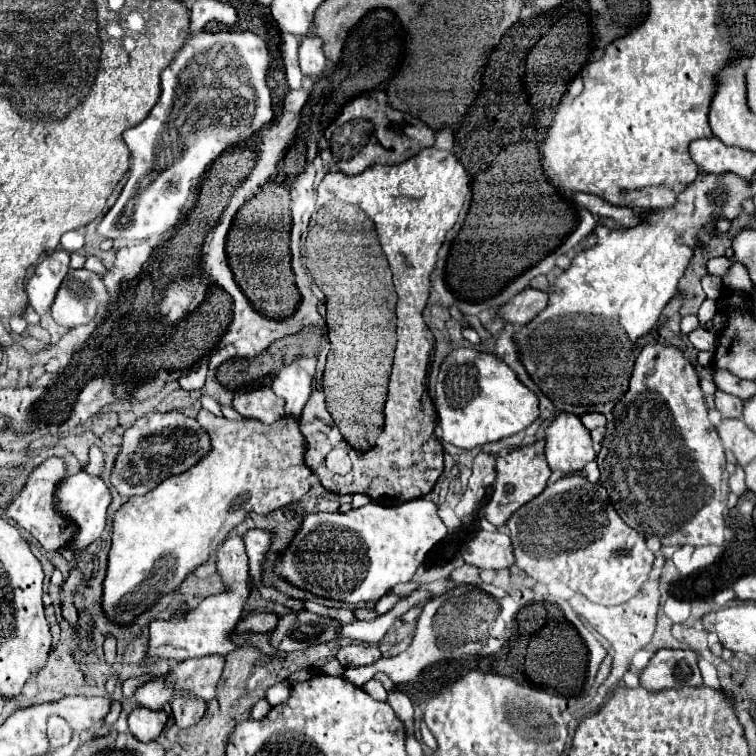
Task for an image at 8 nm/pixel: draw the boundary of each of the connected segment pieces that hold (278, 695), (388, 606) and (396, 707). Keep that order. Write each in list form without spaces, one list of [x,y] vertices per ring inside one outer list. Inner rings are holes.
[[[284,680],[284,682],[280,682],[280,684],[274,684],[270,690],[268,690],[268,694],[266,694],[266,700],[272,704],[272,706],[276,706],[276,704],[280,704],[280,702],[286,702],[290,698],[290,682],[288,680]]]
[[[387,594],[383,596],[375,606],[375,611],[378,615],[382,615],[391,610],[401,598],[394,594]]]
[[[390,690],[390,692],[388,692],[388,704],[392,706],[392,710],[396,712],[396,716],[398,716],[402,722],[410,720],[412,714],[414,714],[414,708],[412,708],[410,698],[400,690]]]

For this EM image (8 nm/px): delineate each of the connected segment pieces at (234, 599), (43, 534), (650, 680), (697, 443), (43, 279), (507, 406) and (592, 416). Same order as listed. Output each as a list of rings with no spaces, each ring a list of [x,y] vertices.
[[[242,536],[228,538],[218,554],[216,554],[216,572],[222,578],[224,592],[216,596],[204,598],[196,608],[182,616],[166,618],[166,620],[154,620],[150,622],[150,640],[144,654],[144,662],[152,664],[156,660],[188,660],[196,656],[210,656],[210,654],[228,654],[236,648],[236,644],[230,638],[230,632],[240,620],[240,614],[244,610],[246,600],[250,598],[250,574],[248,574],[248,556],[244,548]]]
[[[48,458],[44,460],[40,466],[36,466],[24,488],[10,500],[10,504],[4,506],[4,516],[14,520],[20,528],[28,530],[40,544],[46,552],[58,552],[62,548],[66,548],[72,538],[76,536],[76,526],[72,524],[72,520],[68,520],[66,516],[62,516],[58,510],[56,510],[56,488],[60,484],[60,480],[64,478],[66,474],[66,460],[64,458]]]
[[[658,650],[640,674],[640,684],[648,690],[672,688],[678,684],[700,686],[698,656],[694,650]]]
[[[664,344],[642,348],[630,376],[628,392],[614,406],[612,422],[606,424],[596,462],[600,482],[608,490],[614,510],[628,526],[642,530],[646,536],[658,536],[664,546],[704,546],[712,544],[712,538],[724,538],[724,508],[730,494],[724,446],[708,420],[698,374],[678,348]]]
[[[56,250],[48,254],[38,266],[34,276],[26,284],[26,292],[30,298],[30,306],[38,316],[44,316],[52,302],[54,296],[64,280],[64,276],[70,270],[70,256],[64,250]]]
[[[458,348],[444,358],[436,382],[436,408],[444,432],[442,440],[462,450],[522,432],[540,414],[538,396],[518,380],[506,362],[494,354],[468,348]]]
[[[590,412],[590,414],[582,414],[580,416],[582,424],[588,428],[588,430],[594,430],[598,426],[604,426],[606,424],[606,416],[604,414],[598,414],[598,412]]]

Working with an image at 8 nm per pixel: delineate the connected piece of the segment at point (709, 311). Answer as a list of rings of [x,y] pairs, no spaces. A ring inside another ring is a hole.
[[[706,299],[702,303],[697,314],[700,322],[700,327],[706,329],[706,324],[713,319],[716,313],[717,313],[716,302],[710,299]]]

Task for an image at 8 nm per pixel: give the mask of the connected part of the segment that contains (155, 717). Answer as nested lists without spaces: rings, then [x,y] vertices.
[[[134,708],[128,716],[130,734],[140,742],[156,740],[166,728],[166,722],[168,722],[168,716],[164,710],[154,712],[148,708]]]

